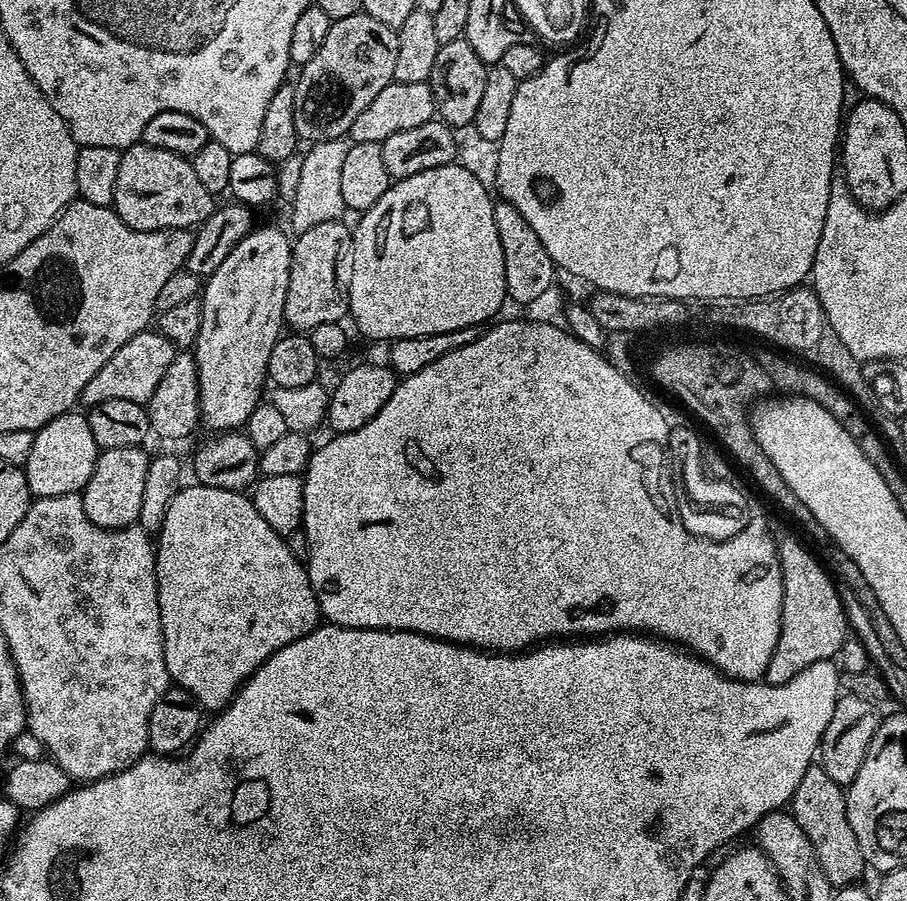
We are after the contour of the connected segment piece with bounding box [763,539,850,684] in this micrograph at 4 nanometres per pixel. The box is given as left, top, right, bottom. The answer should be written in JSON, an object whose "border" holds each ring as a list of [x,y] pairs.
{"border":[[[796,540],[779,541],[780,569],[784,583],[784,601],[780,615],[780,633],[778,646],[770,658],[770,666],[765,670],[763,679],[770,684],[788,684],[792,678],[801,675],[816,662],[832,660],[839,653],[841,646],[850,636],[849,613],[840,601],[840,592],[834,581],[828,577],[828,572],[816,561],[816,556],[804,544]]]}

